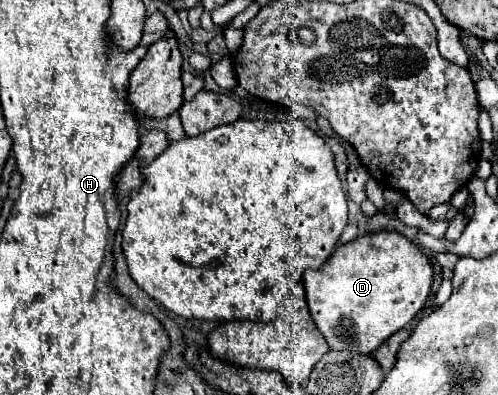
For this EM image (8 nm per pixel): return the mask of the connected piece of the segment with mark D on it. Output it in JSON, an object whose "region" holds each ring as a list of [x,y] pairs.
{"region":[[[367,232],[337,246],[321,270],[305,272],[303,282],[311,316],[331,350],[371,354],[389,336],[407,328],[423,308],[431,290],[431,262],[399,232]]]}

